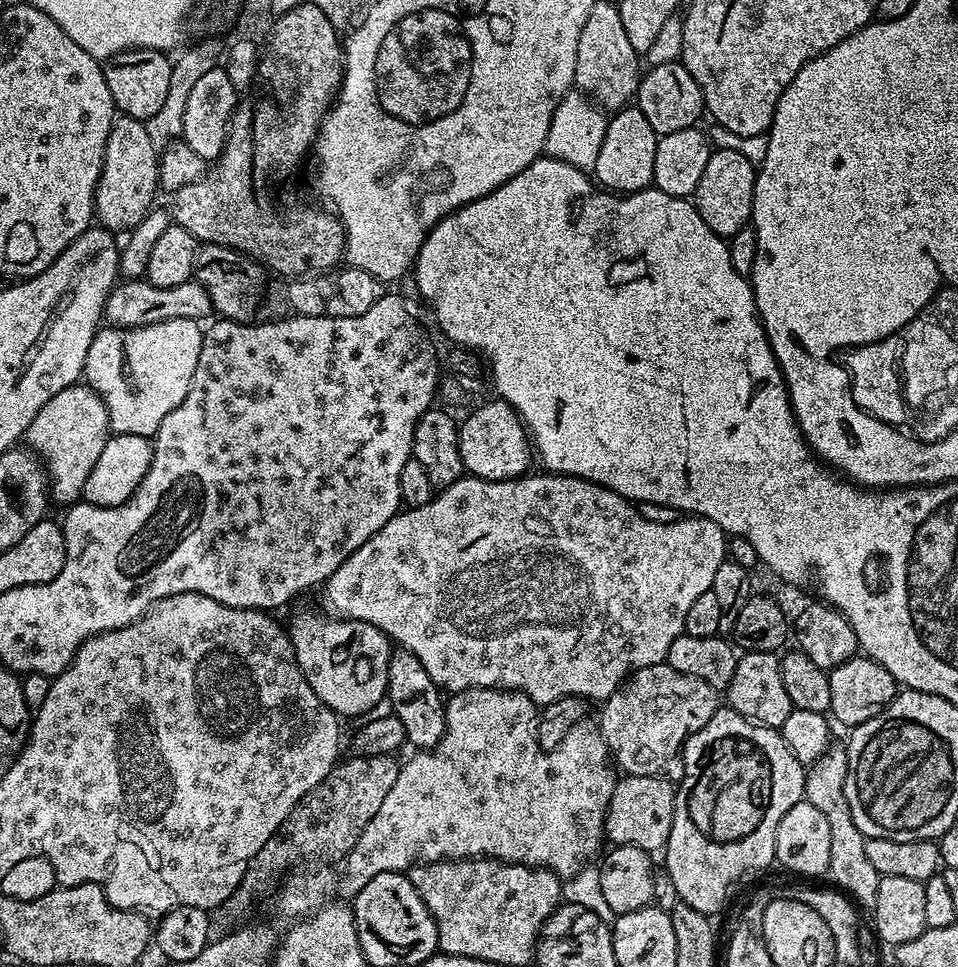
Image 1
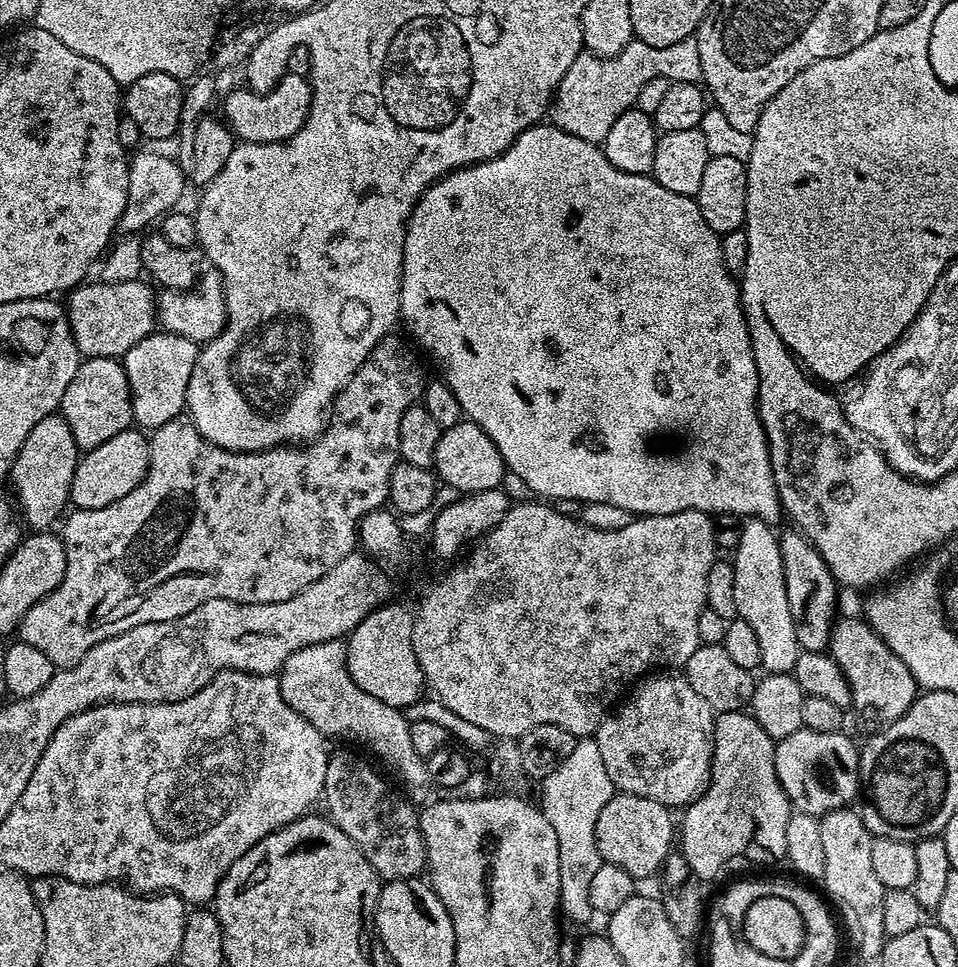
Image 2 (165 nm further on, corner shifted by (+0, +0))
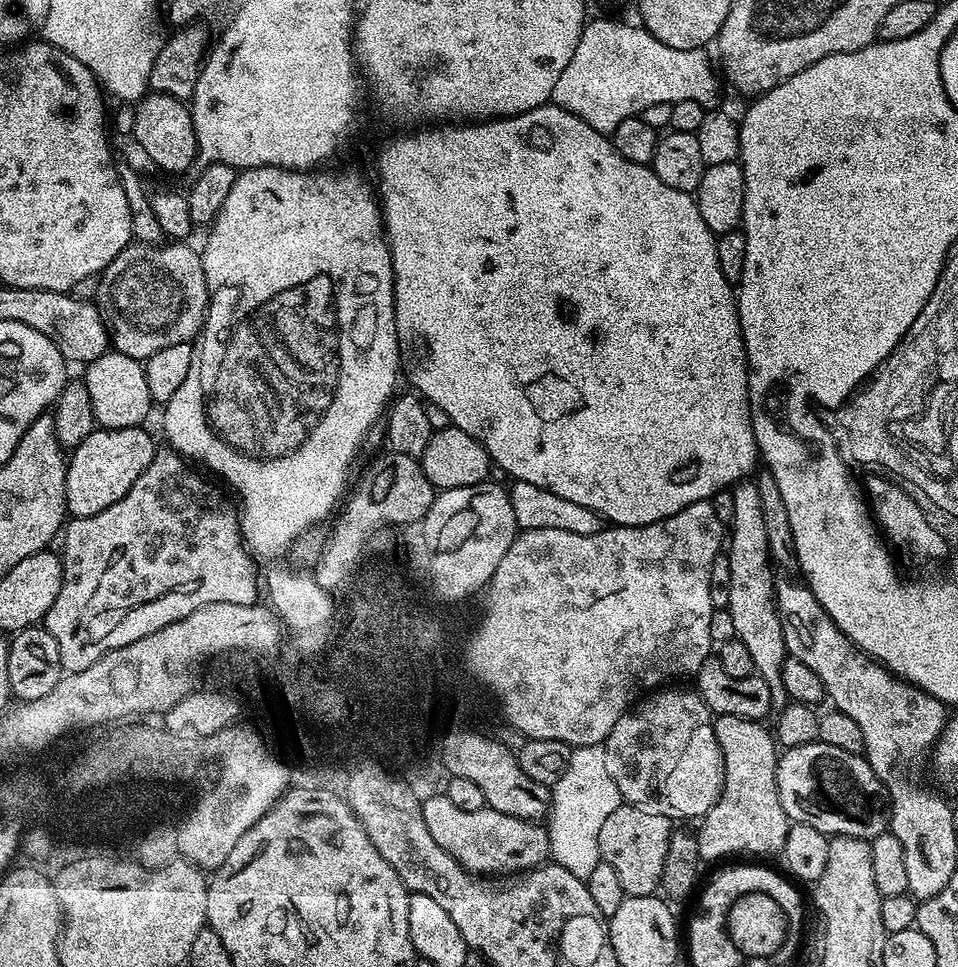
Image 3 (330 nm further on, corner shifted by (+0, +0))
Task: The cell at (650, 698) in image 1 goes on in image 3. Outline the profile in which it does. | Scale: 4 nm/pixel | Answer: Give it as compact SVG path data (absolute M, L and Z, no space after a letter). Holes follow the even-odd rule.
M664 686L659 690L653 691L651 694L645 695L643 699L633 704L628 711L624 712L622 718L618 718L618 722L614 722L614 730L610 730L606 741L606 765L608 773L614 778L615 785L618 786L623 803L635 804L637 808L645 808L647 812L657 812L663 816L675 818L677 821L679 821L678 819L694 819L693 821L695 821L697 818L703 818L715 806L722 794L722 790L724 789L724 759L722 758L722 750L718 746L712 711L704 705L699 692L695 690L687 692L684 688L676 687L680 686Z

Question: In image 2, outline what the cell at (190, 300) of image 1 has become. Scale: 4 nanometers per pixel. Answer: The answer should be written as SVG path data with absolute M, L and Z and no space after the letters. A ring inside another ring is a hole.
M143 279L131 280L130 282L110 282L106 286L101 286L99 283L96 283L97 285L88 283L81 283L79 286L71 289L66 296L66 311L70 322L70 330L80 355L84 358L90 356L123 358L133 346L138 342L142 342L142 338L151 336L157 327L157 293L155 291L152 293L153 285L151 283L148 283L149 285L144 284L145 281Z

